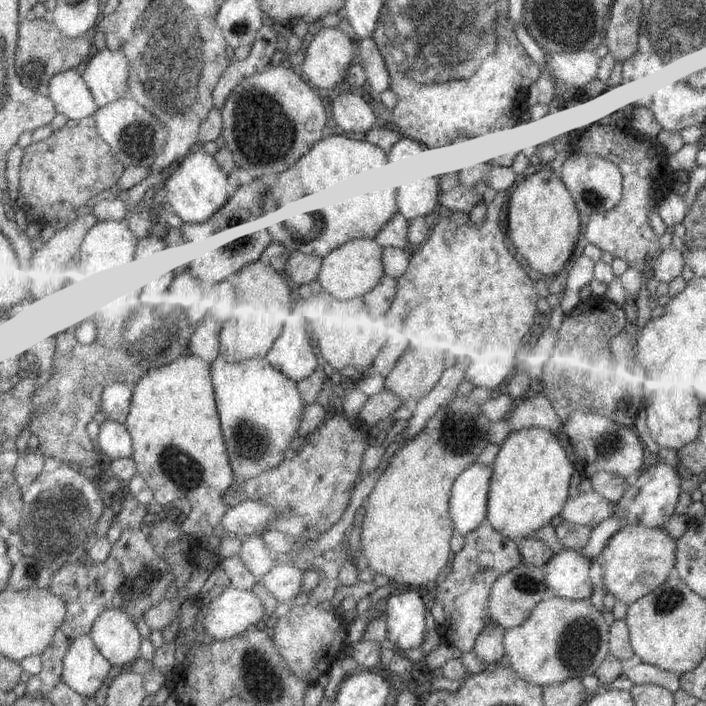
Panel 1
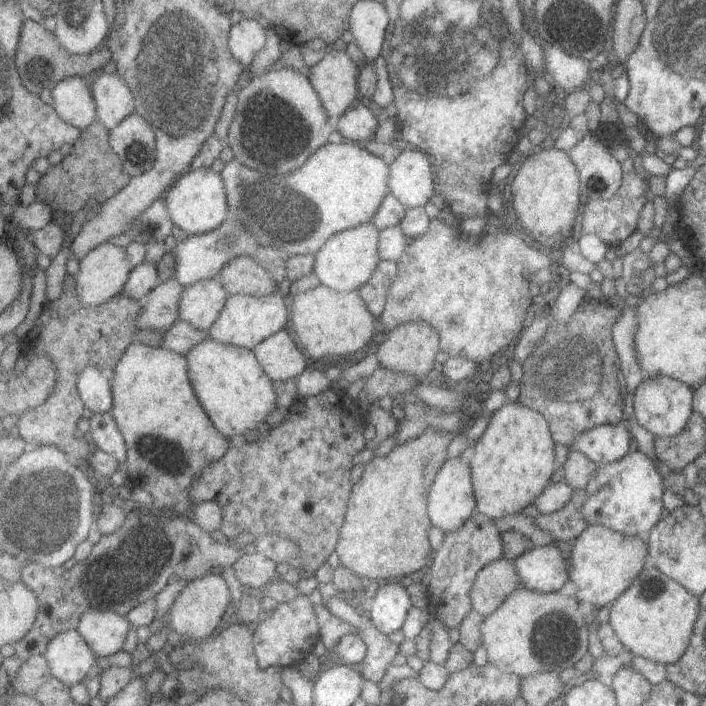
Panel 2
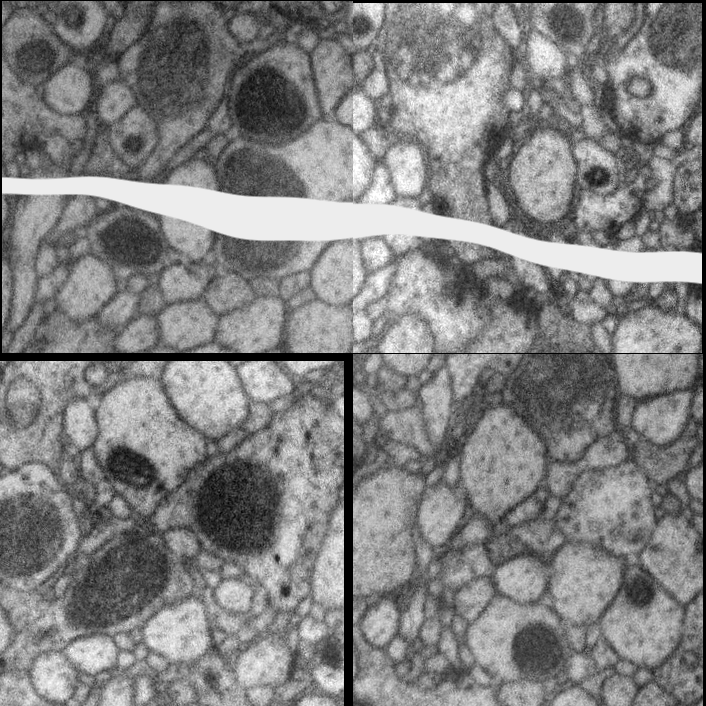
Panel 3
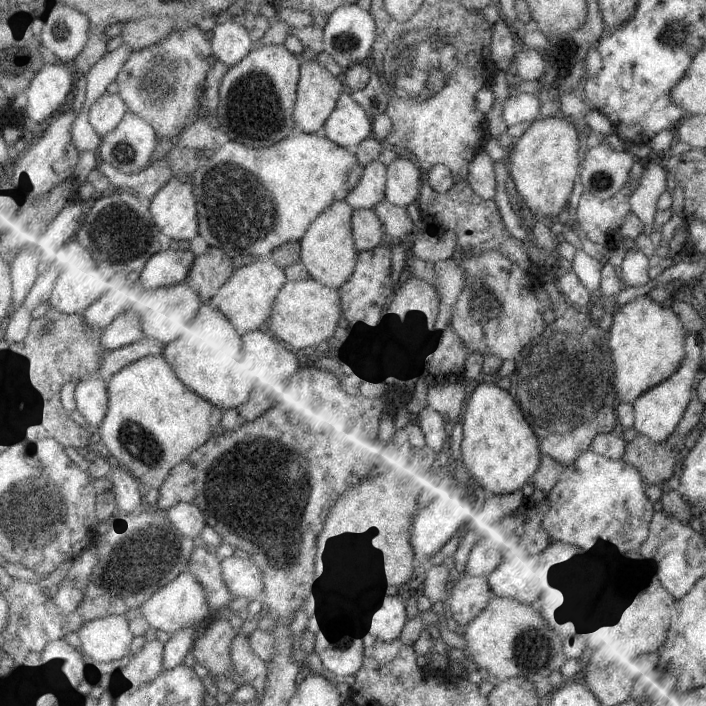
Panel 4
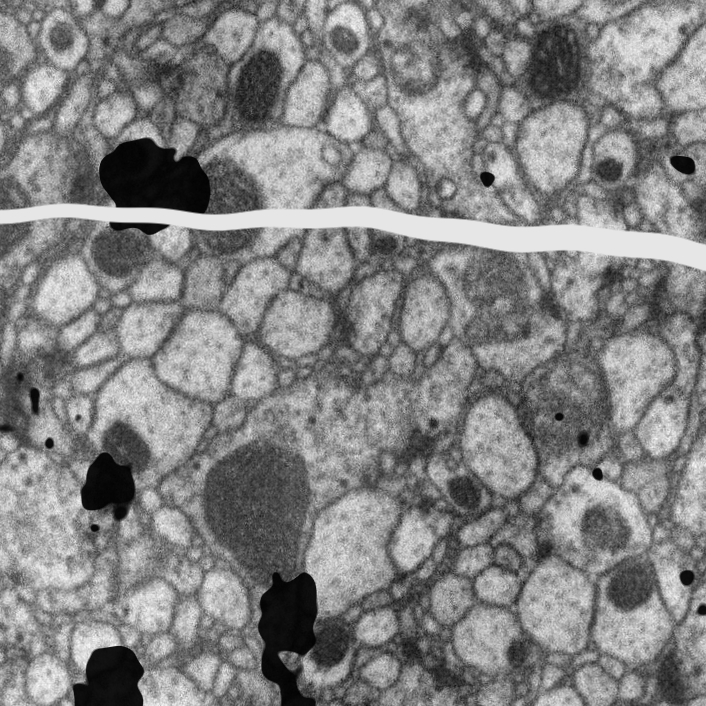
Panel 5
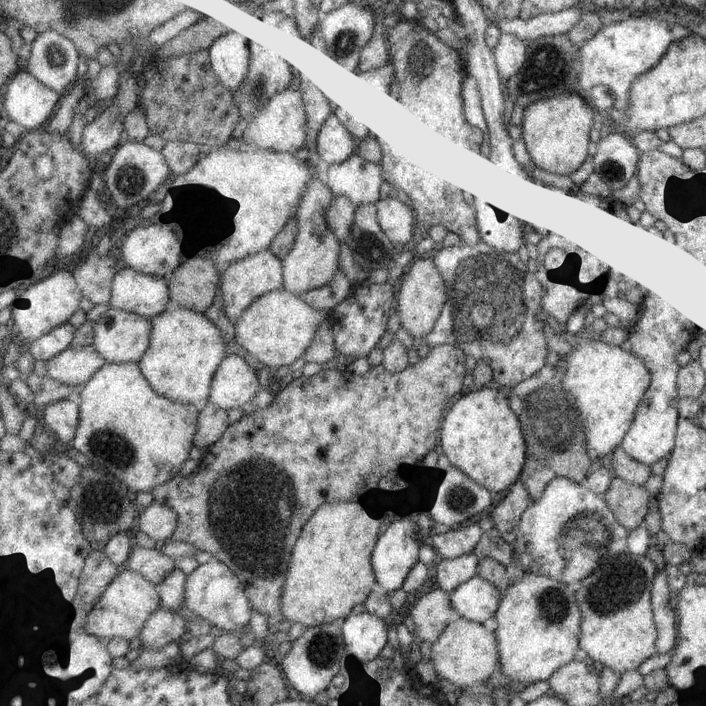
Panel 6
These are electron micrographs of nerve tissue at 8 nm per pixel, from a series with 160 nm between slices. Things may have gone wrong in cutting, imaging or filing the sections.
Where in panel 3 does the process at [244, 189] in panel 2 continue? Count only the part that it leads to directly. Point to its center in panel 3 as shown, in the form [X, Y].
[277, 190]

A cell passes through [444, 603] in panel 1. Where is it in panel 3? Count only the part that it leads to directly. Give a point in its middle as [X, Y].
[458, 567]

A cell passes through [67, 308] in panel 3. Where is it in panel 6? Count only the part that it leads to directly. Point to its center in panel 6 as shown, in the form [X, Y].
[43, 307]

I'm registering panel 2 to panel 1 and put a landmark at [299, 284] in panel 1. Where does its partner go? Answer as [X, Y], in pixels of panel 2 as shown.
[305, 282]

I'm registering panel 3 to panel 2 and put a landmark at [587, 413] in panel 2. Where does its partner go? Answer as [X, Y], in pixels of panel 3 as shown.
[582, 420]

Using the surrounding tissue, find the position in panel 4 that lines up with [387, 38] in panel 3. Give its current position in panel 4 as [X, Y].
[385, 51]

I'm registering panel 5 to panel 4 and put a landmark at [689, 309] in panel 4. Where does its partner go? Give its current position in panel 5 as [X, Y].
[692, 324]

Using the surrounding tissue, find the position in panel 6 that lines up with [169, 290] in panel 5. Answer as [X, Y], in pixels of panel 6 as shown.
[161, 296]

